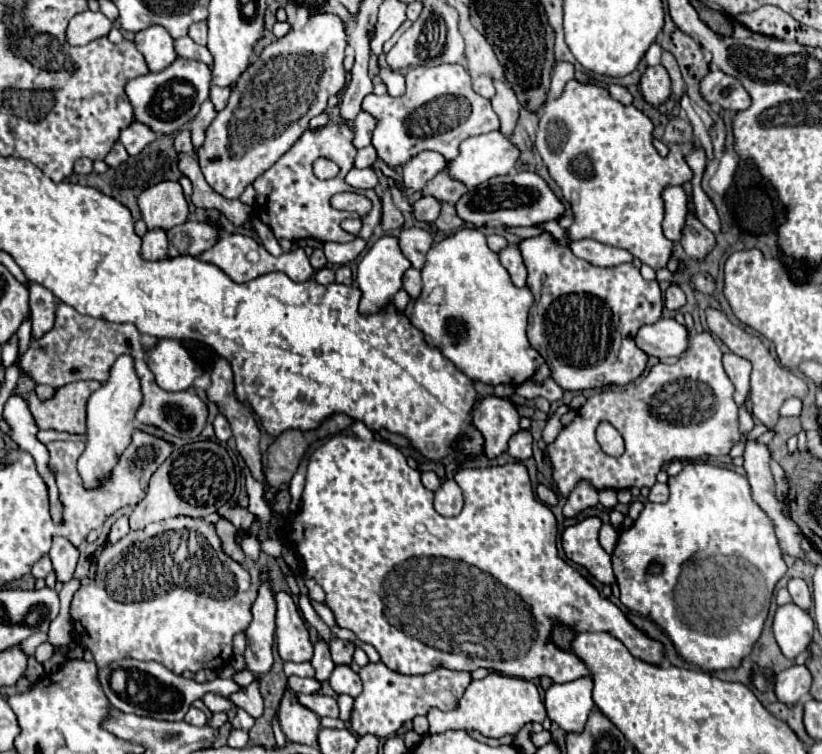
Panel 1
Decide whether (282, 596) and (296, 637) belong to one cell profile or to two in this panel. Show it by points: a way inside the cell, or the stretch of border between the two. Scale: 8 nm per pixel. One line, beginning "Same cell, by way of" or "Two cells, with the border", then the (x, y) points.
Same cell, by way of (289, 628)

